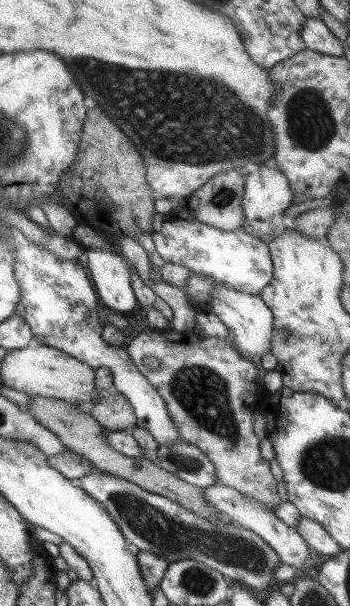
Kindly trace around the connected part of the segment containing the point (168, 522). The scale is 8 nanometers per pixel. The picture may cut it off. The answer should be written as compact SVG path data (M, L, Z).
M89 469L83 475L82 486L86 494L91 498L95 498L101 503L105 510L111 514L111 518L115 520L115 524L119 526L124 538L131 540L139 551L149 551L159 557L171 562L179 562L180 560L191 559L201 562L209 566L212 570L217 570L223 576L233 579L236 582L247 584L256 590L271 590L273 586L279 587L281 584L274 578L274 571L280 560L278 554L255 532L241 526L235 522L211 522L205 516L197 516L195 512L179 506L177 502L169 500L160 494L153 494L148 490L143 490L140 486L129 482L128 480L110 476L103 473L100 469Z

